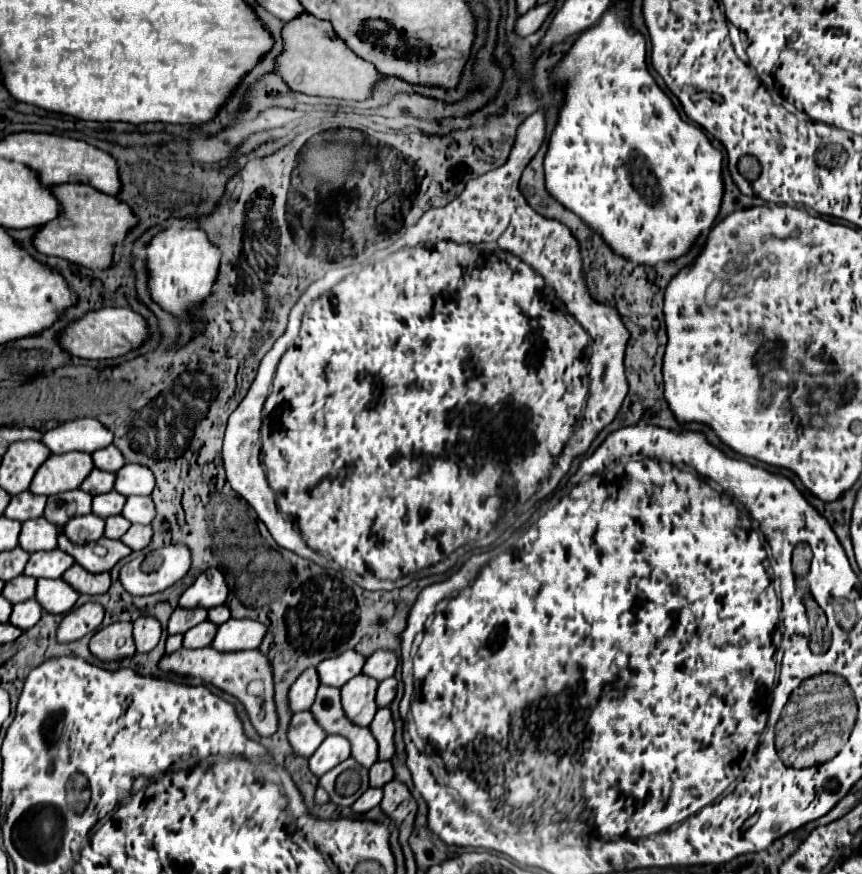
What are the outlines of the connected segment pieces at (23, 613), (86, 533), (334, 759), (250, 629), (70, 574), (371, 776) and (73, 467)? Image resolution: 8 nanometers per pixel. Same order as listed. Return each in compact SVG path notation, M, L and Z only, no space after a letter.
M32 598L32 600L26 600L26 602L14 604L12 614L10 614L10 622L14 626L18 626L20 630L28 630L28 628L32 628L40 620L40 616L42 616L42 608Z
M86 514L80 518L72 518L62 526L64 536L74 544L88 544L96 542L104 534L104 520L94 514Z
M326 736L320 748L308 758L308 766L310 772L320 778L336 764L344 762L348 756L350 756L350 744L344 736Z
M230 618L228 622L218 626L218 632L210 646L220 652L242 652L258 648L262 636L264 636L264 624L248 618L242 620Z
M72 564L64 574L62 580L68 582L78 594L90 594L90 596L98 596L98 594L106 594L110 588L110 574L90 574L84 568L80 568L80 564Z
M386 760L386 762L376 762L370 772L368 772L368 782L370 782L370 788L382 788L386 782L392 780L392 764Z
M86 452L50 454L50 458L36 470L30 492L52 496L58 492L74 490L92 472L92 468L92 456Z

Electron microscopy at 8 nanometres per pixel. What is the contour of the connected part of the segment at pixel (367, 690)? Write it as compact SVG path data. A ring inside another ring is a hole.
M364 674L348 680L340 688L342 708L344 708L346 718L352 724L368 726L372 722L372 716L376 714L376 702L374 702L376 688L378 688L378 682Z

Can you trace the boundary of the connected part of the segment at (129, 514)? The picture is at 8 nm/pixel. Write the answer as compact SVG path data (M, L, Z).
M128 496L122 516L132 524L150 524L152 512L154 512L154 504L150 496Z

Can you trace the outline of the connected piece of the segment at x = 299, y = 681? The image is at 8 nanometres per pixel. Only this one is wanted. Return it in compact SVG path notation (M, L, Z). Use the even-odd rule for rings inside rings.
M314 668L304 670L288 690L288 708L290 708L290 712L296 714L296 712L310 710L318 686L320 686L320 682L318 682L316 670Z

